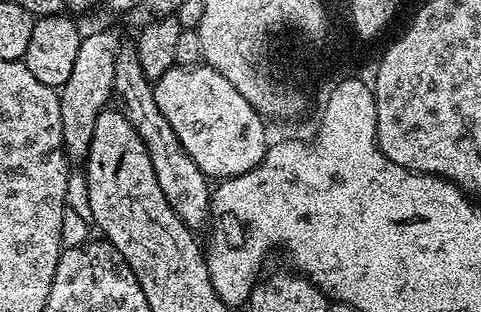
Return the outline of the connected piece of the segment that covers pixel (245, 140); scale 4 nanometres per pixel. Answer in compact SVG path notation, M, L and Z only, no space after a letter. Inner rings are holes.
M198 63L169 69L155 82L153 93L183 151L209 179L238 177L264 159L267 140L262 114L210 65Z

